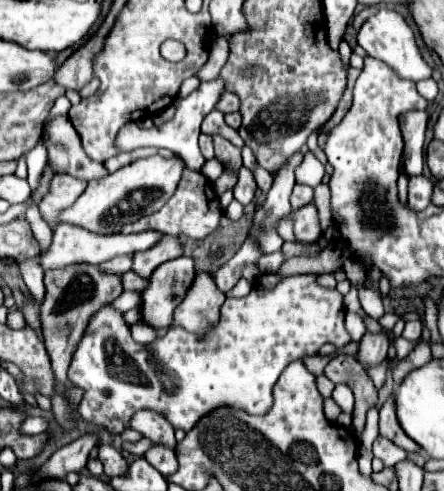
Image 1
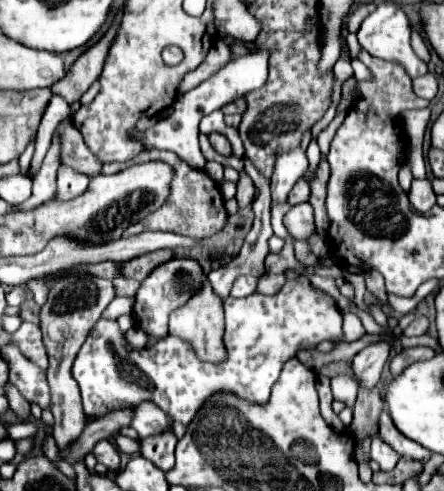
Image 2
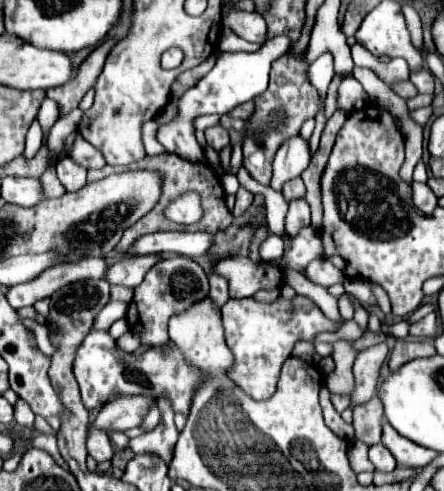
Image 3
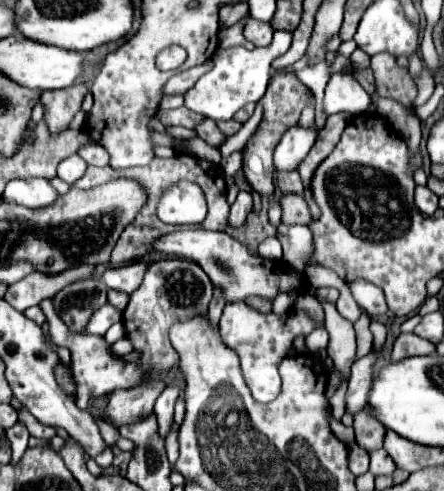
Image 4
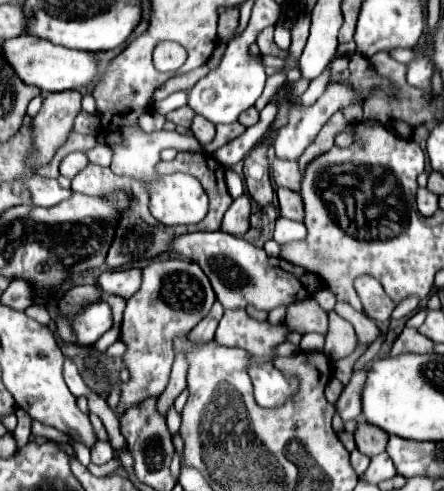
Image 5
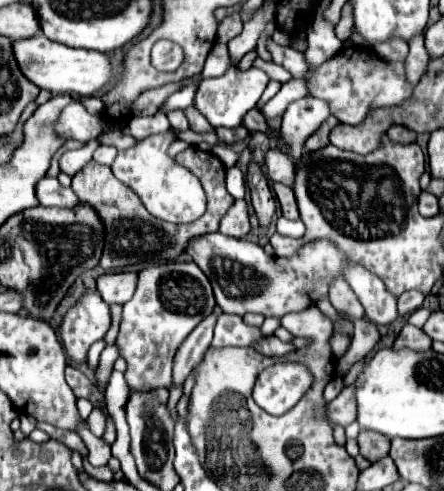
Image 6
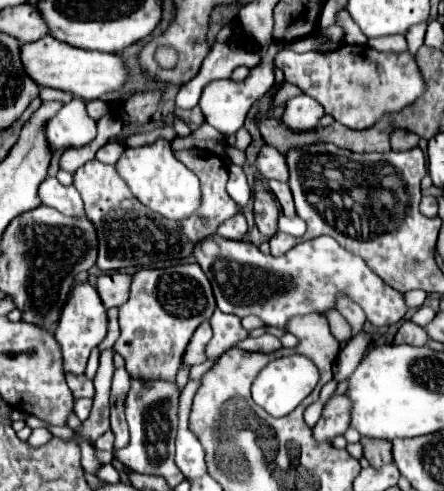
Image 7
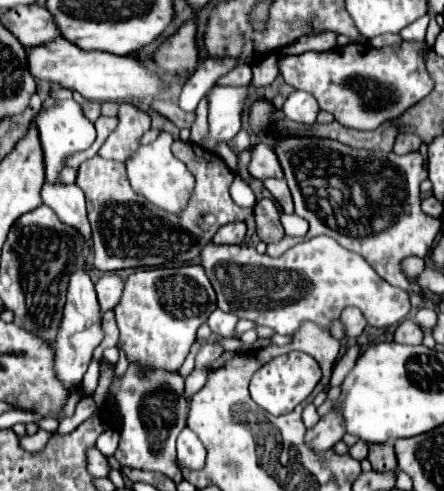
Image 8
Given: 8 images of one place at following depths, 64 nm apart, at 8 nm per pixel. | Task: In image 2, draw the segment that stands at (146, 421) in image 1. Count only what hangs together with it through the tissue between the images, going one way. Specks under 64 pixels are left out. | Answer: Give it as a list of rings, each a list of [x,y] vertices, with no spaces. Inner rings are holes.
[[[150,402],[140,404],[140,408],[136,410],[136,416],[134,416],[134,422],[132,422],[132,428],[140,436],[150,436],[150,434],[162,432],[166,426],[170,426],[168,416]]]

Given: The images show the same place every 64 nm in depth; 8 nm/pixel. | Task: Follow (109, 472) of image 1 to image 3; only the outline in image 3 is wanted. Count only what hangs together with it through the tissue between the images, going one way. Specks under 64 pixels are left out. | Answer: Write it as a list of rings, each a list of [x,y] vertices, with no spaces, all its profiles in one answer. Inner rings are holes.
[[[88,426],[86,448],[88,448],[88,454],[90,454],[96,462],[102,462],[102,460],[110,460],[110,458],[112,458],[112,444],[110,444],[106,432],[102,432],[102,430],[98,430],[98,428]]]

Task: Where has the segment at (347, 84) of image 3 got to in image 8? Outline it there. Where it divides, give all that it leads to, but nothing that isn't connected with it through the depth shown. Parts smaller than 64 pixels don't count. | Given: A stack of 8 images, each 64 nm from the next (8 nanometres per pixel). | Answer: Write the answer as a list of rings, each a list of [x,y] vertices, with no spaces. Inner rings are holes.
[[[294,90],[282,108],[282,112],[288,120],[296,120],[296,122],[304,122],[304,124],[316,122],[318,110],[320,108],[318,108],[316,98],[308,92],[302,92],[302,90]]]

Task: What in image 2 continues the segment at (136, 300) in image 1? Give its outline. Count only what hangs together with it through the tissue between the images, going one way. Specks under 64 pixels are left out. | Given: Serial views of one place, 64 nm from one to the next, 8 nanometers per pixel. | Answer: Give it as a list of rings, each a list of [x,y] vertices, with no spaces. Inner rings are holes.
[[[114,298],[108,308],[102,312],[102,318],[104,320],[116,320],[120,318],[122,314],[128,314],[132,312],[132,304],[134,304],[134,298]]]

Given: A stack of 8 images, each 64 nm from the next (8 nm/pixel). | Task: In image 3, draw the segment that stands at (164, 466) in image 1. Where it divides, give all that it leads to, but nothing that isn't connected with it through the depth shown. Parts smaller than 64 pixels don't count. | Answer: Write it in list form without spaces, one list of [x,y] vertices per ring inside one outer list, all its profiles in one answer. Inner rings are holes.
[[[158,398],[156,406],[158,406],[158,410],[164,410],[164,420],[160,420],[160,424],[152,432],[146,432],[144,436],[130,440],[128,448],[134,454],[160,452],[160,456],[164,456],[164,460],[172,460],[172,446],[178,440],[178,430],[174,426],[174,410],[172,410],[168,398]]]

